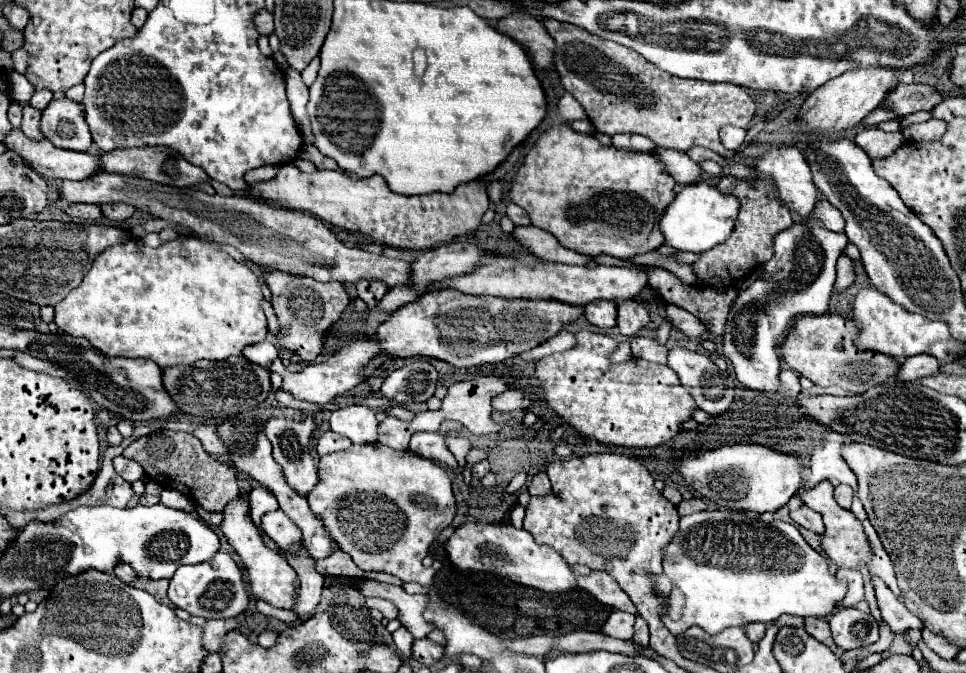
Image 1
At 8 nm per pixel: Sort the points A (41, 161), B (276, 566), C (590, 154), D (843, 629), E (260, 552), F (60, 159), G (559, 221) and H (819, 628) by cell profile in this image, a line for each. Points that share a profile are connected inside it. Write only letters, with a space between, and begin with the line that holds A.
A F
B E
C G
D
H

